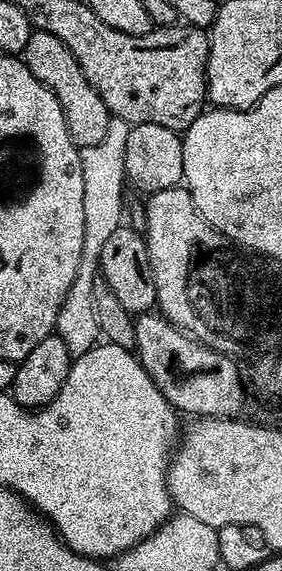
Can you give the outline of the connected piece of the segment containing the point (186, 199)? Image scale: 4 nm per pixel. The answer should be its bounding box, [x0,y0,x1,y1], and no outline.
[143,185,205,329]

